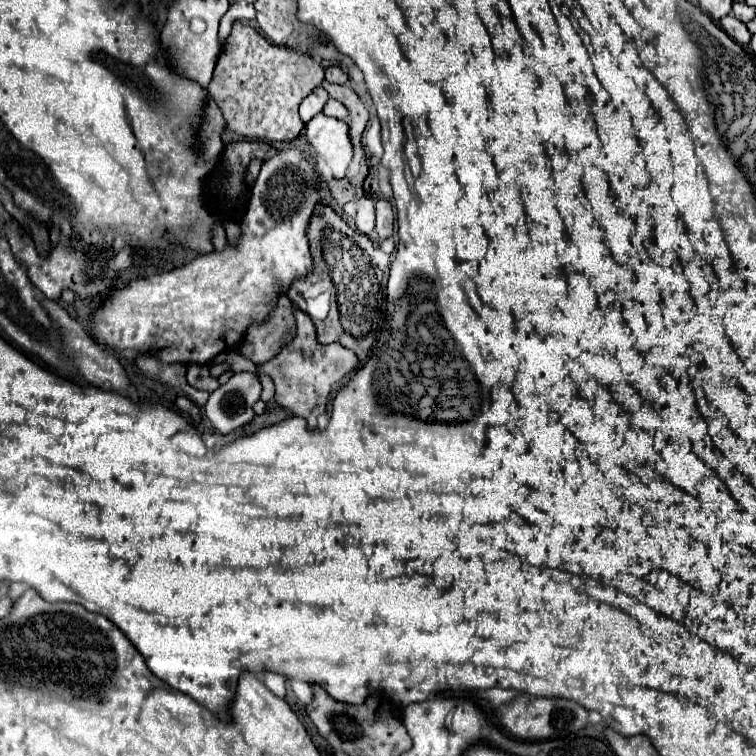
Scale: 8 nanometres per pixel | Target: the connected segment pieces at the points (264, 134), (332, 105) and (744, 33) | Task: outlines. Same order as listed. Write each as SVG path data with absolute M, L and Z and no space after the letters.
M235 21L207 91L221 109L229 131L247 139L287 143L305 127L303 121L295 121L295 115L299 117L299 103L319 87L323 79L325 71L313 57L287 47L277 47L251 25Z
M329 99L327 101L327 105L325 105L325 109L323 109L323 113L327 115L327 117L335 117L335 119L341 119L341 121L345 121L347 119L347 109L337 101L337 99Z
M727 15L727 17L723 17L723 19L719 21L719 25L721 25L721 27L725 29L725 33L727 33L731 39L735 39L737 43L747 45L747 43L751 41L751 33L747 31L745 23L741 23L737 17Z

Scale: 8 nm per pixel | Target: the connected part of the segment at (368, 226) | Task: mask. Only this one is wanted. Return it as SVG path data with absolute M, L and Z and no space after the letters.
M369 197L357 201L357 229L365 235L375 229L375 201Z

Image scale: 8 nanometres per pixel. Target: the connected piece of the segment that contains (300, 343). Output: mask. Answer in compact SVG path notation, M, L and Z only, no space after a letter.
M297 309L295 321L297 321L295 339L289 345L285 345L277 357L261 365L261 371L275 381L275 401L281 407L291 409L293 415L307 419L309 429L317 429L317 417L325 411L331 387L341 379L345 379L357 367L359 359L351 349L345 349L339 343L321 345L317 341L317 329L307 313Z

